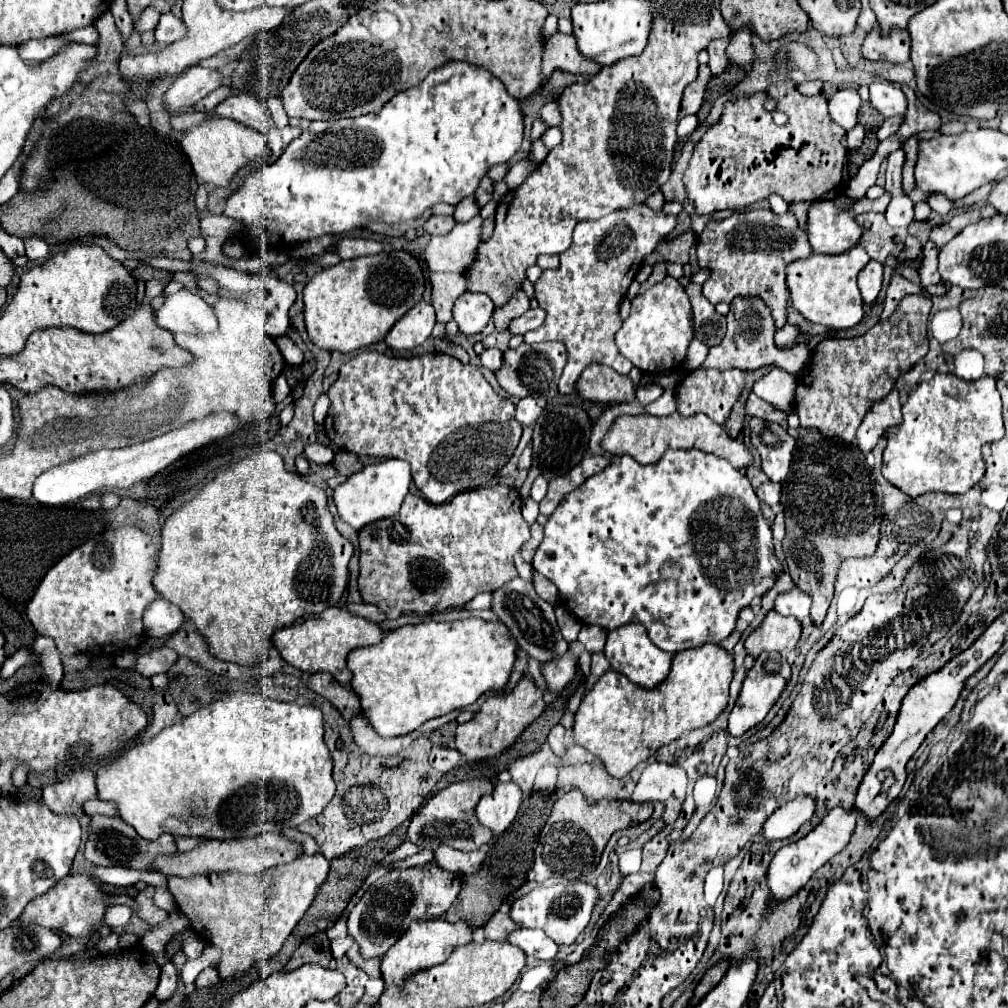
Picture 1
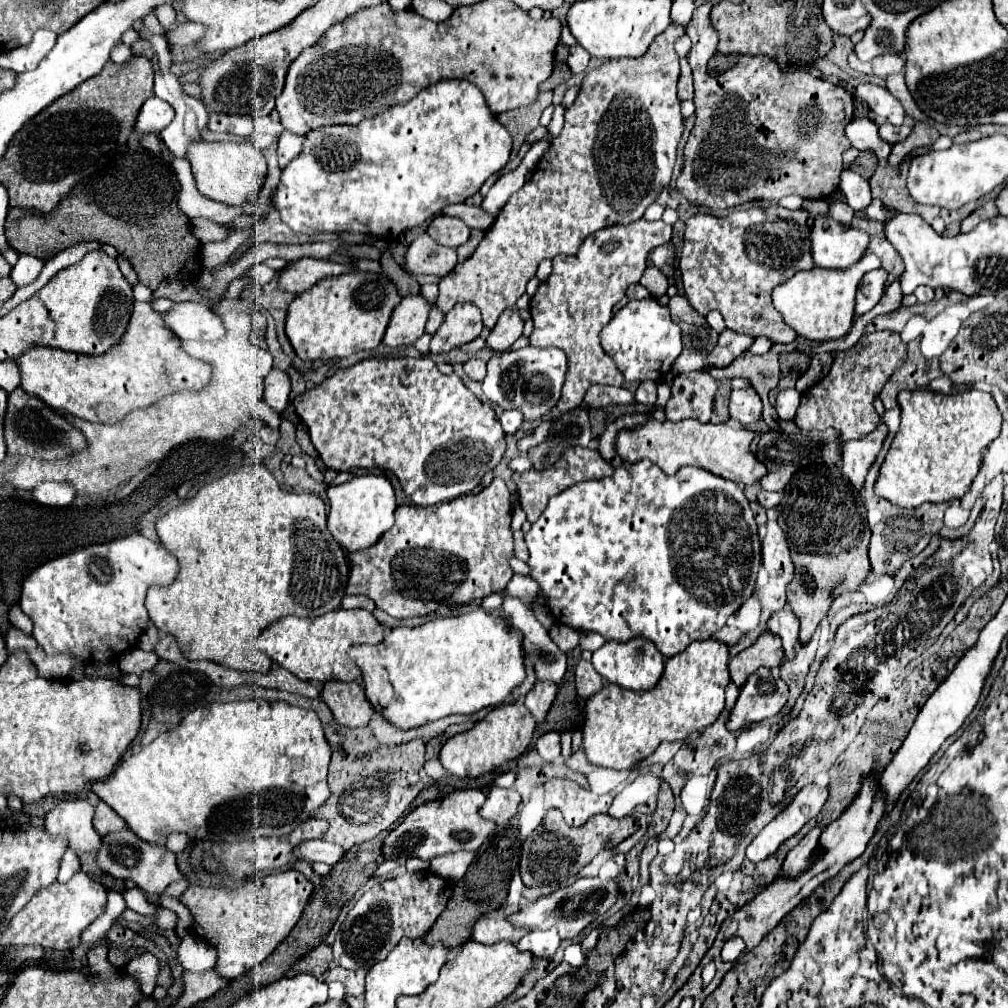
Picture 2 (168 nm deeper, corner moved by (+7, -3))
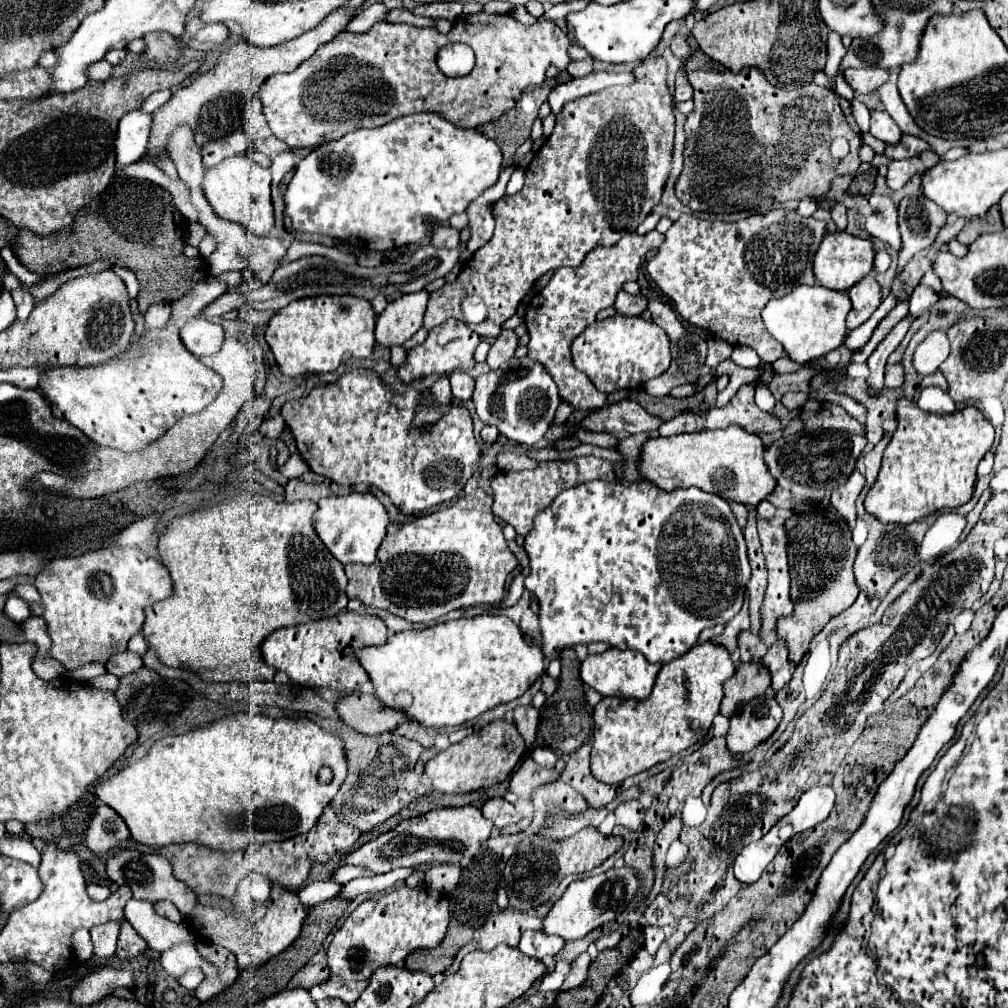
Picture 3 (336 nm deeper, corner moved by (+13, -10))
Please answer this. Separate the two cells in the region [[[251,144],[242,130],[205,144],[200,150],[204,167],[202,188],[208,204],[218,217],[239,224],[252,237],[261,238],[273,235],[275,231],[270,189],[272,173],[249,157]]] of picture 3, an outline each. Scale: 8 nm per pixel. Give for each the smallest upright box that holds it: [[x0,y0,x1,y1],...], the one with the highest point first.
[[200,130,251,170],[202,155,274,238]]

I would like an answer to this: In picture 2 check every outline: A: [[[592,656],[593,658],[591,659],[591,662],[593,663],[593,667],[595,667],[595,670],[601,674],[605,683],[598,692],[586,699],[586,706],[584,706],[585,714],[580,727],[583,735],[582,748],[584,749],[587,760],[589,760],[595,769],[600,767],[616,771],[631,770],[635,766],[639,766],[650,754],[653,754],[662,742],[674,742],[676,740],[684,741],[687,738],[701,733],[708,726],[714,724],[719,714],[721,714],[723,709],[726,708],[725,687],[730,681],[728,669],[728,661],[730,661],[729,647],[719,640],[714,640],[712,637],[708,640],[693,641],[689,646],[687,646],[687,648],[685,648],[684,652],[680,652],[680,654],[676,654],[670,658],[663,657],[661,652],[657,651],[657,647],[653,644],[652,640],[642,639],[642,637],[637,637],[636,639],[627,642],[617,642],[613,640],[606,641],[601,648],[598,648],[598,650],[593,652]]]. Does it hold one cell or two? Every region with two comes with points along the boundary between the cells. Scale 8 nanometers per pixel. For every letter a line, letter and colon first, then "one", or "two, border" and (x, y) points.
A: two, border (666, 658), (660, 677), (649, 689), (627, 689), (618, 683), (605, 682)

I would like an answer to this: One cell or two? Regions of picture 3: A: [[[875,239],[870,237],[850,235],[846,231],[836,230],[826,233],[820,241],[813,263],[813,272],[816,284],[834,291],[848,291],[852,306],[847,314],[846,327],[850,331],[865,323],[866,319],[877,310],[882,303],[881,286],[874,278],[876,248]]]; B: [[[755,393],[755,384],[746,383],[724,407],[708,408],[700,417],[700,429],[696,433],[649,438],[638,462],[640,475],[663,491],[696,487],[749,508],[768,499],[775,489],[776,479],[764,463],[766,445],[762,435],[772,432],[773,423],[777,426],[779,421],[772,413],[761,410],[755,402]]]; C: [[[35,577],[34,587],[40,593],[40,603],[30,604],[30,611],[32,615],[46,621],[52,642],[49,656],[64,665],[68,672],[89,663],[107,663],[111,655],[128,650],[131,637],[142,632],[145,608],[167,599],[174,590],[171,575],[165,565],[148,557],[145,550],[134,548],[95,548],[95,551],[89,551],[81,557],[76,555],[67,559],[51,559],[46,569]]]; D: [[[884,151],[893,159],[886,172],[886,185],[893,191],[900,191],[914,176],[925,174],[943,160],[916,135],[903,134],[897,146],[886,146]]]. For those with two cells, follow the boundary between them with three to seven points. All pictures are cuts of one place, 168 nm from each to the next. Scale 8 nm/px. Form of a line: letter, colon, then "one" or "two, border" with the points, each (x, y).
A: two, border (872, 274), (867, 274), (847, 290)
B: two, border (700, 428), (724, 428), (734, 424), (740, 425), (748, 432), (761, 435)
C: one
D: two, border (931, 150), (924, 150), (911, 158), (893, 160)

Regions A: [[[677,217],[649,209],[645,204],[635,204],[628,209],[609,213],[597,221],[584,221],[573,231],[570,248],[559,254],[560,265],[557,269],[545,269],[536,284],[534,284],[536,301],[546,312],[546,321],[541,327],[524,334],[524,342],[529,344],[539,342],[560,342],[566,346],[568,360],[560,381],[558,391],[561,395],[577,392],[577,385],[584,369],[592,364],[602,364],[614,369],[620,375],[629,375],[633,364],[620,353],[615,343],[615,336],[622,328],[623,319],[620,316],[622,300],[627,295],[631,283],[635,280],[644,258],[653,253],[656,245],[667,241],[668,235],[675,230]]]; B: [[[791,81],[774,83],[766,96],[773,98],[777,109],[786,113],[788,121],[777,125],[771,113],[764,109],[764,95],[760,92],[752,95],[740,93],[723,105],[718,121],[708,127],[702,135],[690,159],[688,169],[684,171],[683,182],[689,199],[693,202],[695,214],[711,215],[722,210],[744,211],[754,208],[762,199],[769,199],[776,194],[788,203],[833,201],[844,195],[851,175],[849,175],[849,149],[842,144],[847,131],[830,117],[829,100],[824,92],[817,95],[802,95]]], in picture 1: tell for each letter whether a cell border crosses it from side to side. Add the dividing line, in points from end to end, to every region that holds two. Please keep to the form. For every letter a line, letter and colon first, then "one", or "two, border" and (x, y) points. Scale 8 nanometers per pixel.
A: one
B: one

